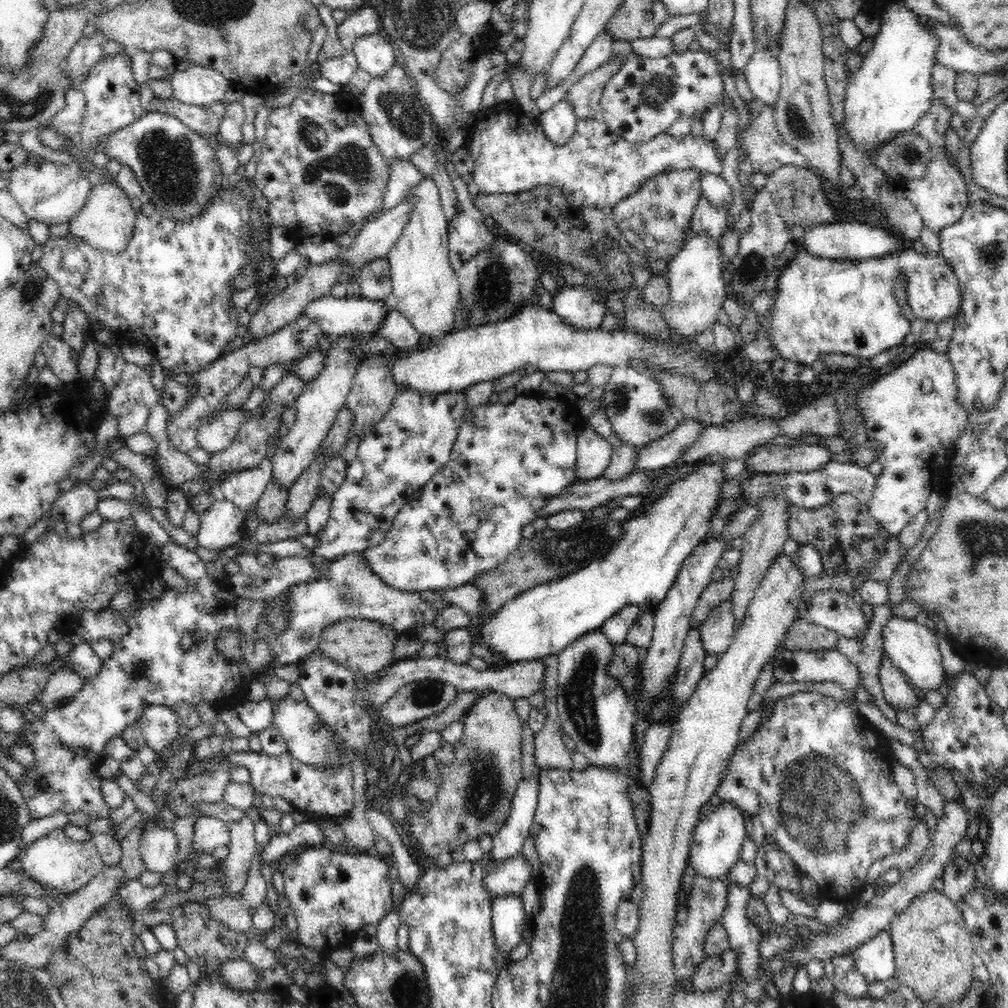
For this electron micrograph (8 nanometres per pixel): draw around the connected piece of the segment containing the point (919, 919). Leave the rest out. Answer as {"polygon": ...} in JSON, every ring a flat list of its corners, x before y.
{"polygon":[[938,890,922,892,900,914,892,918,886,930,892,937,896,972,900,985,906,985,924,1003,956,1005,969,992,973,979,974,948,960,910,946,894]]}

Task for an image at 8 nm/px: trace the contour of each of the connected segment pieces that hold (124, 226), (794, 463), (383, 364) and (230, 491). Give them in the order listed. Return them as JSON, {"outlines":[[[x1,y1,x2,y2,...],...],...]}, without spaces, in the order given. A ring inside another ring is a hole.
{"outlines":[[[96,180,92,193,84,208,70,220,70,234,87,242,98,252,109,252,110,254,120,254,126,250,130,238,135,229,137,212,132,208,131,198,128,197,117,182,106,182,102,184]],[[786,445,768,446,771,450,760,447,756,453,751,453,746,469,754,469,756,473,812,473,827,466,832,461,832,452,823,445]],[[380,352,372,354,372,357,366,358,357,366,353,376,352,387,346,398,345,406,354,415,350,434,352,437,360,438,361,442,368,437,368,434,372,433,374,426,388,413,396,397,397,387,391,372,389,372,388,361,387,357]],[[264,458,257,468,236,472,220,478,219,497,229,500,241,514,248,514,264,494,272,475,273,463]]]}

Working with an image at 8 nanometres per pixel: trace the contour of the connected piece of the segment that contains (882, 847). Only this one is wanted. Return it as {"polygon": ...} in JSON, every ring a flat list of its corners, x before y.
{"polygon":[[816,691,788,694,788,696,774,701,772,714,761,720,760,724,756,726,752,738,746,744,738,742,738,746,732,752,732,758,728,762,728,770,724,774,724,780,720,782,720,786,716,790,716,796,720,798,722,803,731,802,739,808,743,816,747,836,752,838,758,847,765,845,763,840,774,842,774,845,778,845,784,853,792,858,794,865,802,875,810,876,812,880,815,880,818,883,818,895,821,901,851,903,853,898,865,889,867,872,870,870,870,866,876,860,882,860,882,858,886,858,894,852,900,852,905,848,908,844,908,836,910,836,913,826,917,823,921,810,916,803,911,804,904,799,898,784,894,781,894,775,892,775,892,768,890,768,890,762,888,762,890,754,884,750,884,746,880,745,882,742,890,742,890,740,880,735,878,731,874,732,874,729,866,724,866,720,850,709,846,703,836,702,832,697,822,695]]}

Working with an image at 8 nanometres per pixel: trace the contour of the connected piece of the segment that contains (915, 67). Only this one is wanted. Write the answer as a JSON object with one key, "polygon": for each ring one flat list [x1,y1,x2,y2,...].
{"polygon":[[902,2,886,6,871,52,850,76,844,97,844,124,841,132,867,158,876,156,884,142,910,132,931,107,932,67,938,64,938,39,931,29,932,18,914,14]]}

